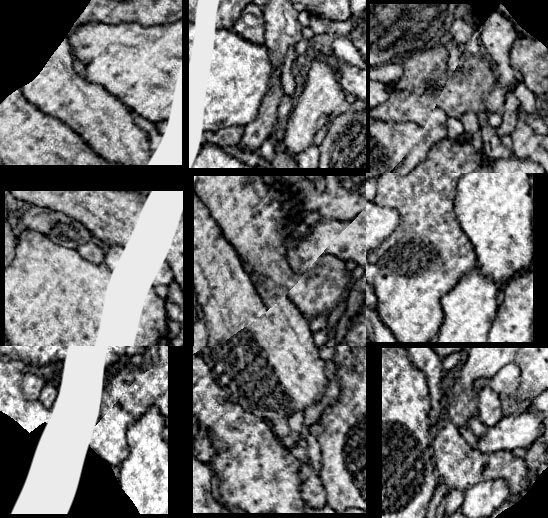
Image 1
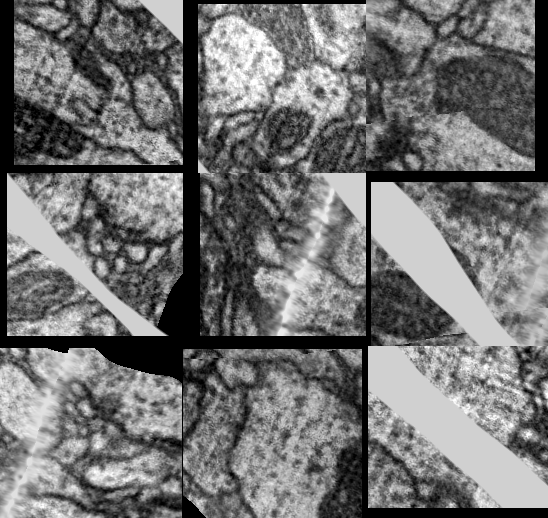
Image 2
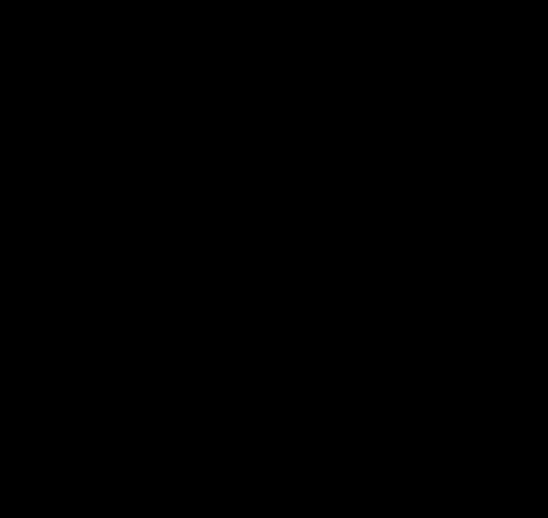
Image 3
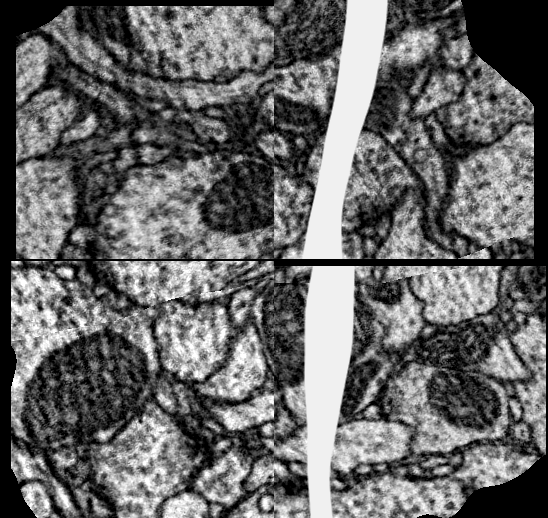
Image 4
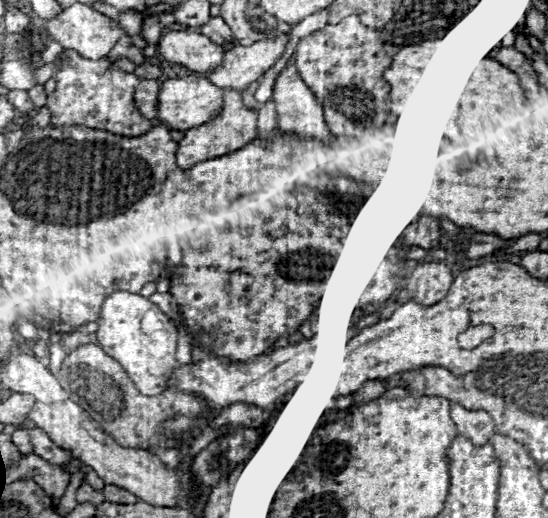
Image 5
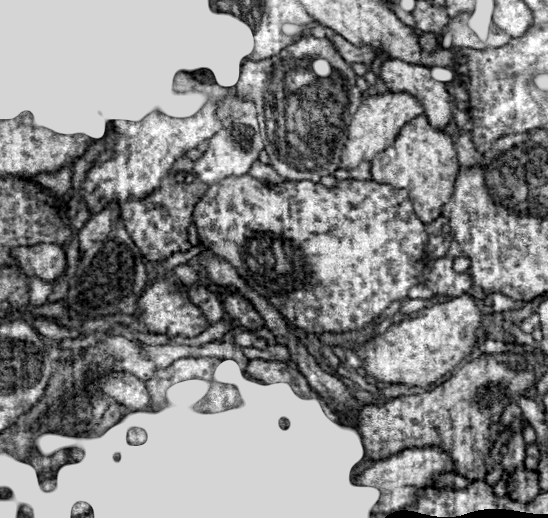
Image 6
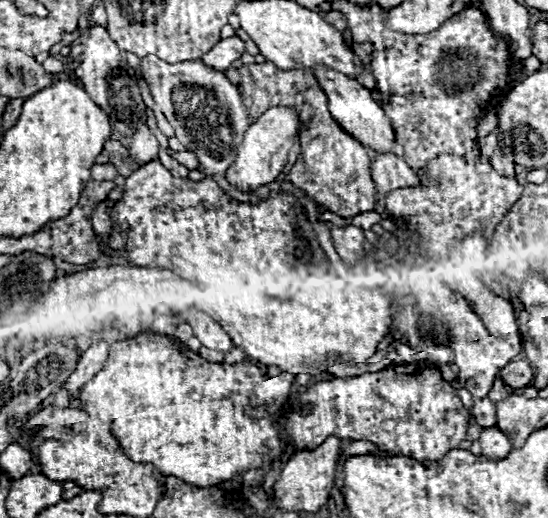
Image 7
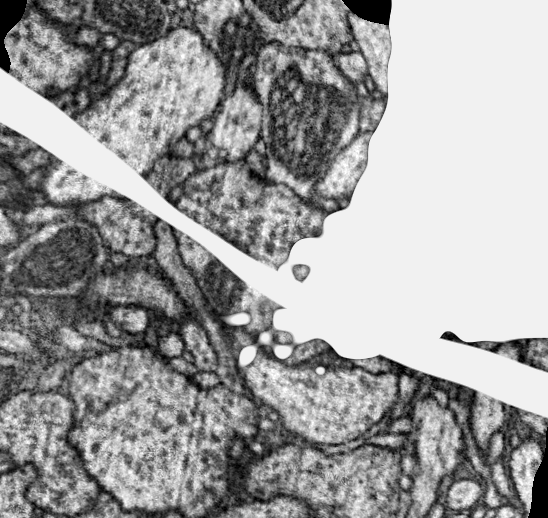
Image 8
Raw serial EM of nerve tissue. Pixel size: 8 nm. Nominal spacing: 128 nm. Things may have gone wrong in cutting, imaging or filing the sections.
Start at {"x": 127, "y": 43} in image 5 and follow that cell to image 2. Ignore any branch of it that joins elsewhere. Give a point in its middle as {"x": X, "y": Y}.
{"x": 146, "y": 496}

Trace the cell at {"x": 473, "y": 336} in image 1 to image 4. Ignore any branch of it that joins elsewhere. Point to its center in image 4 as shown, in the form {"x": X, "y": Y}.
{"x": 266, "y": 405}

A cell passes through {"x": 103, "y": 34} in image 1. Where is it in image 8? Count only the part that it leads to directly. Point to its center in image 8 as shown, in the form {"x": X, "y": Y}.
{"x": 164, "y": 88}

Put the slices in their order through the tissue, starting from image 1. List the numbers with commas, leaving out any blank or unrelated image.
1, 7, 8, 6, 4, 2, 5

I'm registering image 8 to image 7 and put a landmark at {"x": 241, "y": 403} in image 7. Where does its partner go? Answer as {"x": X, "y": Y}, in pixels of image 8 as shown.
{"x": 190, "y": 432}

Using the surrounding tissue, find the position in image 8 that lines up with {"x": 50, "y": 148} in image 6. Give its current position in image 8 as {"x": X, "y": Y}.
{"x": 58, "y": 88}

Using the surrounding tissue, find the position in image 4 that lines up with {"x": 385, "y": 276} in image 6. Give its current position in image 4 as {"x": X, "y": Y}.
{"x": 138, "y": 235}

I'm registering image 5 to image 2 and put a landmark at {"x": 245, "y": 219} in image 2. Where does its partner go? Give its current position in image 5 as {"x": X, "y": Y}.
{"x": 290, "y": 377}

